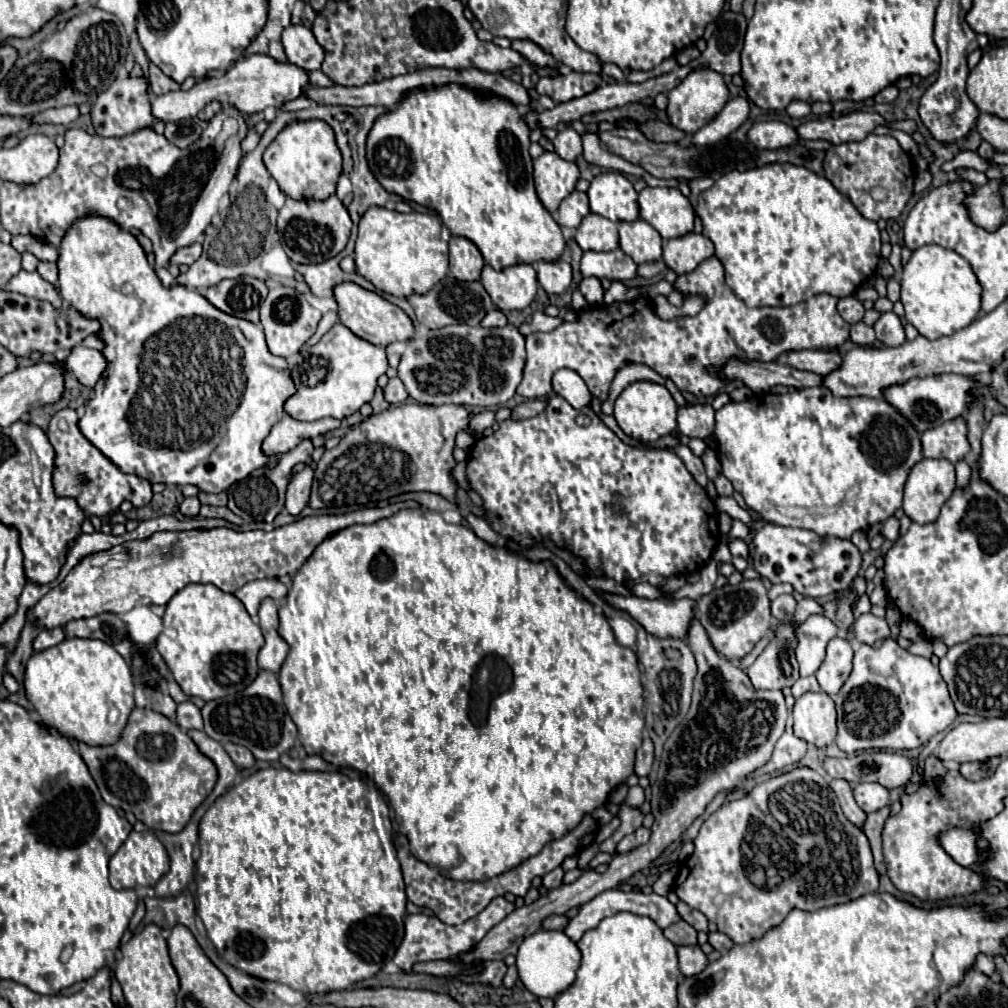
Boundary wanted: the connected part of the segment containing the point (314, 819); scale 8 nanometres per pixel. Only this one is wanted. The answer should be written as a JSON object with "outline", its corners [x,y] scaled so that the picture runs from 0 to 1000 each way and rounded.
{"outline":[[[270,760],[246,770],[240,778],[230,780],[220,788],[198,813],[198,851],[194,855],[194,887],[196,909],[204,919],[216,946],[232,960],[242,962],[248,968],[284,976],[298,984],[321,986],[329,982],[345,982],[357,972],[369,970],[377,964],[383,952],[391,950],[401,931],[401,910],[405,895],[402,876],[388,827],[386,800],[373,782],[367,782],[360,774],[349,774],[335,766],[288,766]]]}

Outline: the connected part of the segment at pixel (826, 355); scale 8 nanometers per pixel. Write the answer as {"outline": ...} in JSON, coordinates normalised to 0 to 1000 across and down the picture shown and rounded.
{"outline":[[[792,347],[774,353],[776,361],[784,361],[792,367],[804,367],[819,373],[835,361],[835,351],[831,347]]]}

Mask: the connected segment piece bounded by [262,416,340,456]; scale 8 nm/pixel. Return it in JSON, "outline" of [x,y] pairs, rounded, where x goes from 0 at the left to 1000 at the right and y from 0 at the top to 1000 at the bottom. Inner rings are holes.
{"outline":[[[282,413],[268,429],[268,433],[262,437],[262,448],[264,450],[282,450],[298,437],[312,437],[313,433],[323,433],[327,429],[333,429],[337,425],[337,417],[333,415],[321,415],[313,419],[300,419],[300,417],[290,417],[290,413]]]}

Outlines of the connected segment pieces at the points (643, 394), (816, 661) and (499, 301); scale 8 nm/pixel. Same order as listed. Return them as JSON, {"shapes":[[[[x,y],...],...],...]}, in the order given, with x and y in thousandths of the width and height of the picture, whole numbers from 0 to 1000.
{"shapes":[[[[629,379],[611,395],[609,399],[609,415],[621,433],[627,433],[637,438],[651,438],[657,433],[663,433],[671,427],[671,409],[673,403],[663,389],[663,385],[645,381],[645,379]]],[[[817,609],[804,611],[792,623],[790,653],[794,659],[794,671],[804,671],[813,663],[813,659],[817,657],[819,639],[829,631],[831,631],[829,619],[821,615]]],[[[512,262],[492,270],[486,264],[478,268],[478,282],[488,300],[498,308],[522,308],[532,294],[534,280],[526,262]]]]}

